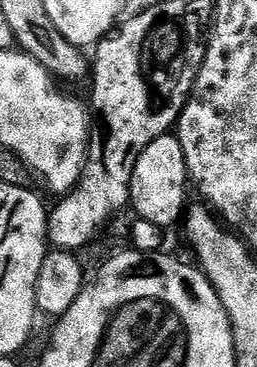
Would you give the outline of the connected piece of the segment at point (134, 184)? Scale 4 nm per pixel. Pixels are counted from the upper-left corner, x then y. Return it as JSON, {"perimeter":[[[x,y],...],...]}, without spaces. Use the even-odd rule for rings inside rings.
{"perimeter":[[[166,134],[155,138],[143,154],[139,154],[139,162],[135,162],[135,170],[131,174],[129,187],[129,204],[140,219],[154,223],[155,226],[169,230],[173,223],[182,219],[186,211],[185,187],[190,187],[189,166],[184,157],[183,146],[176,135]]]}

